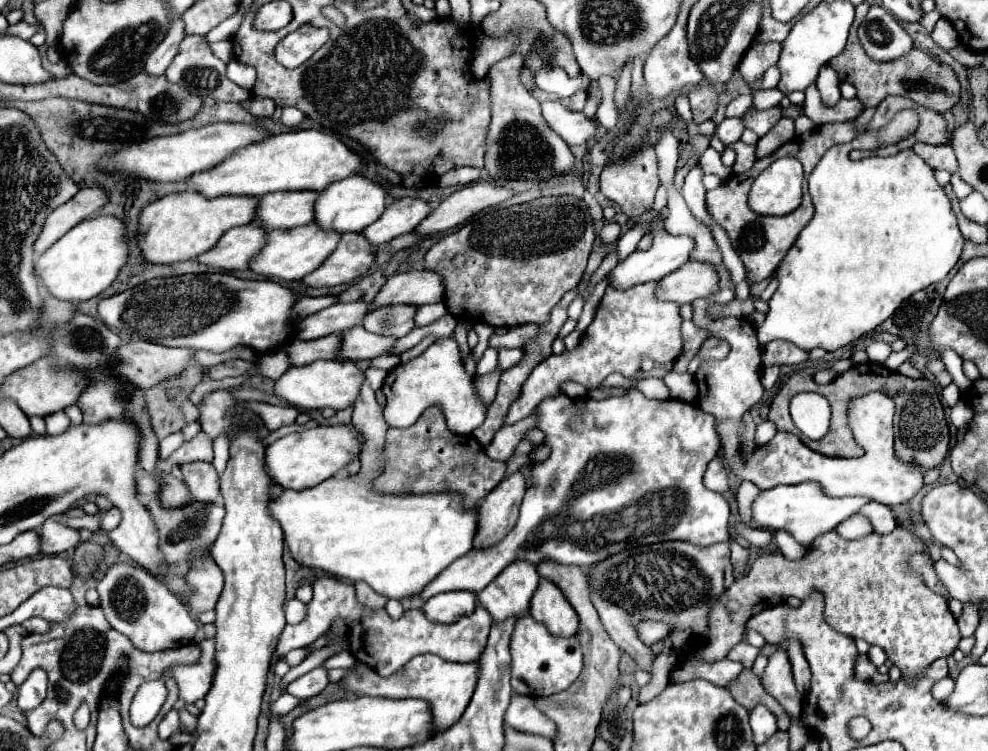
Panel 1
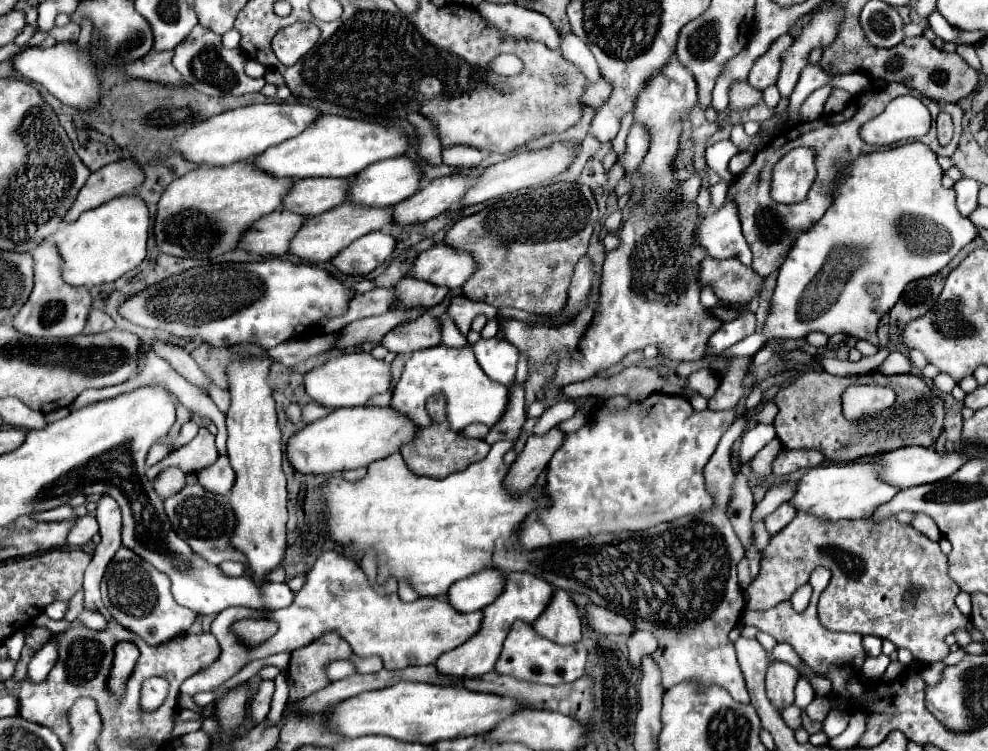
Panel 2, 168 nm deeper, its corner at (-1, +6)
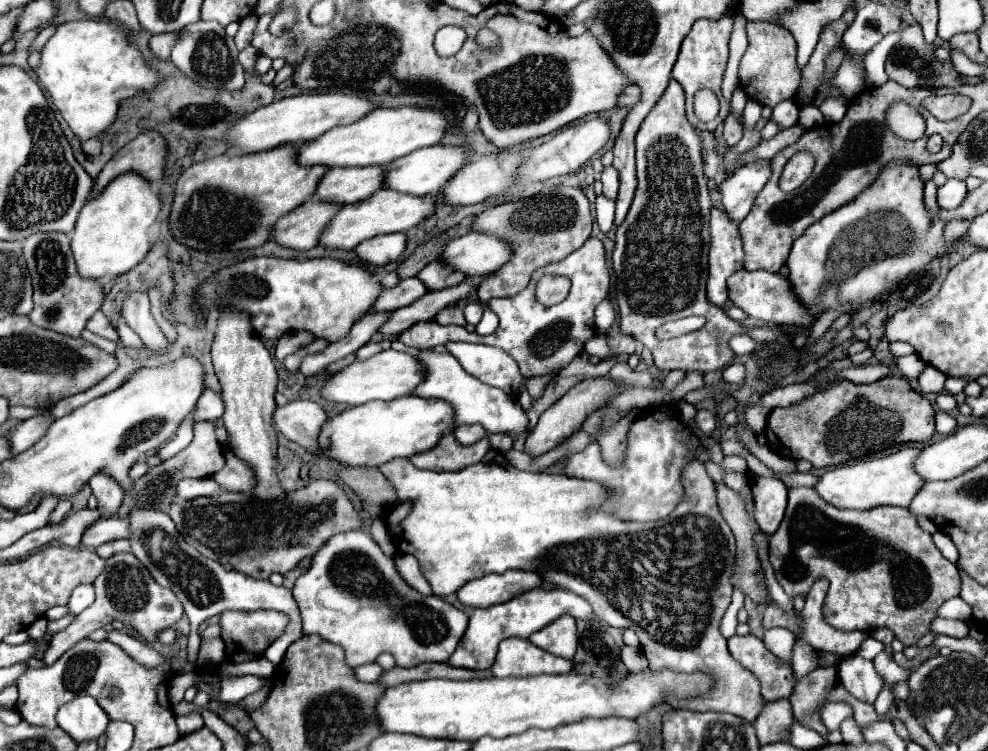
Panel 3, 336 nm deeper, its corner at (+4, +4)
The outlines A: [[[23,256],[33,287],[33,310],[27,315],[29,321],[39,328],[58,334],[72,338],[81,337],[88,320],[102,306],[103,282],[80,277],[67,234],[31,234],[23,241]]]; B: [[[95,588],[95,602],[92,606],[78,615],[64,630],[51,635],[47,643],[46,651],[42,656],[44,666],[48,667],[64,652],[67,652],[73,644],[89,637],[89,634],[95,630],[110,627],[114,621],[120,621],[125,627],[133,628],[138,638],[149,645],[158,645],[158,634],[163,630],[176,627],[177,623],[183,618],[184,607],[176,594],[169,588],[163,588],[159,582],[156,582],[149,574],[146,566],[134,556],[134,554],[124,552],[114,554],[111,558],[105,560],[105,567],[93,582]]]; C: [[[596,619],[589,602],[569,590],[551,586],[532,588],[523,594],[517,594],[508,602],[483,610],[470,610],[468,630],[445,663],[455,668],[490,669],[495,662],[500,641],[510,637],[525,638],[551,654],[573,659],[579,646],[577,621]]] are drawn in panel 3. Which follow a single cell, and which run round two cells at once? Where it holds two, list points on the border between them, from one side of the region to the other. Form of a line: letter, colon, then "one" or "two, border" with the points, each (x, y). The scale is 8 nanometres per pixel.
A: one
B: one
C: two, border (577, 620), (571, 615), (564, 613), (534, 631), (527, 639)

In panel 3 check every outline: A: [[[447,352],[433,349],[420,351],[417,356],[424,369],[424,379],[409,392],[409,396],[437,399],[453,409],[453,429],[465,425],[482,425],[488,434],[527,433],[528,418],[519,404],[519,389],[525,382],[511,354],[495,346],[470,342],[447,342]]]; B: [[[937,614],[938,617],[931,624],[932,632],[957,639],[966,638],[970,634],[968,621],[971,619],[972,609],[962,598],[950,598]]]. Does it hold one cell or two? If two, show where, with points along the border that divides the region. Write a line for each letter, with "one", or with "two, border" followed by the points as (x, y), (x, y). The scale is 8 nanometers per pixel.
A: two, border (447, 350), (469, 373), (483, 383), (495, 386), (516, 399)
B: two, border (938, 617), (959, 619), (967, 622)

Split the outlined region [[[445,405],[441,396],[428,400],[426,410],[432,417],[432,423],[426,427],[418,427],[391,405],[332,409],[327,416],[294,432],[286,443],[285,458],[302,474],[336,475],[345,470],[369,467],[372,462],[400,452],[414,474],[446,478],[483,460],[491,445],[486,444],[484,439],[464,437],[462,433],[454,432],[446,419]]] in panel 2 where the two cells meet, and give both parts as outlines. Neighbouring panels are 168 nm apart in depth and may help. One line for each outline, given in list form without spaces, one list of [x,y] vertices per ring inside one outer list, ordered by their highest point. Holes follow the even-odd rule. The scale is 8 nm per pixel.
[[[441,396],[431,397],[426,404],[426,410],[432,417],[431,425],[418,427],[414,439],[405,444],[405,447],[401,447],[400,453],[409,470],[418,476],[446,478],[457,471],[466,470],[470,464],[483,460],[490,451],[491,445],[486,444],[484,439],[464,437],[462,433],[454,432],[450,428],[446,419],[445,405]]]
[[[391,405],[336,408],[316,422],[298,428],[286,443],[285,458],[289,460],[295,470],[302,474],[336,475],[345,470],[369,467],[372,462],[383,460],[394,452],[400,452],[401,447],[405,447],[405,444],[409,444],[409,441],[414,439],[417,431],[418,425]]]

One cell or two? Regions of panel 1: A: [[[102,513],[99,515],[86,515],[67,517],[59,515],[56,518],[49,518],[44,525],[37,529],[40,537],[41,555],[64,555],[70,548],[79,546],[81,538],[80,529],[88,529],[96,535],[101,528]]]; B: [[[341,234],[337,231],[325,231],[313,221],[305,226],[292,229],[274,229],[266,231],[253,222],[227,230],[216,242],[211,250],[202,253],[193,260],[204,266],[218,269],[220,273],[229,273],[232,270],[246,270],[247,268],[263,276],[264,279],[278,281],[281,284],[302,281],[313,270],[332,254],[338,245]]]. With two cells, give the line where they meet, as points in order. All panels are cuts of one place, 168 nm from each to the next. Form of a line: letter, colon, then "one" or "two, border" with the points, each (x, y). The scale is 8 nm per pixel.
A: two, border (55, 518), (67, 525), (79, 530)
B: two, border (267, 231), (263, 246), (247, 262), (248, 267)

